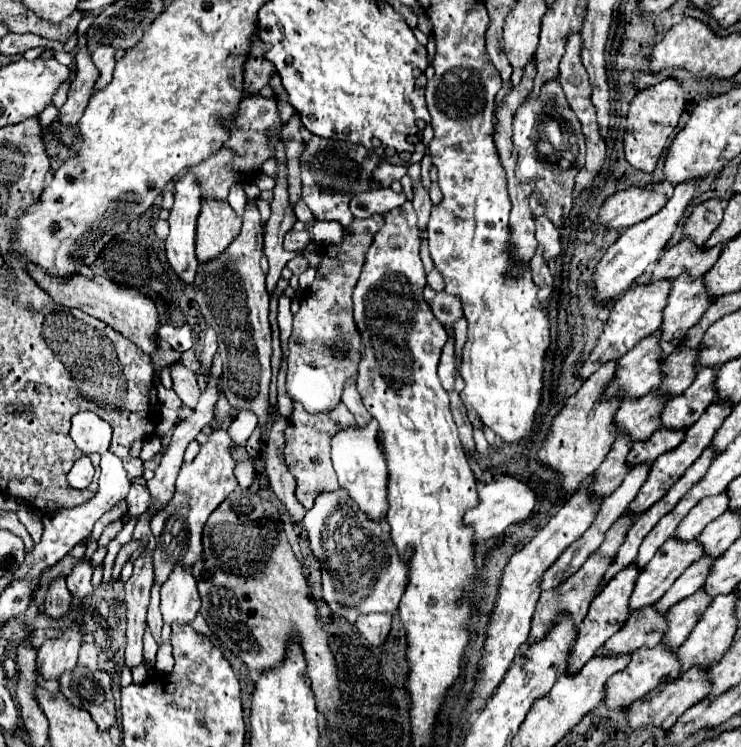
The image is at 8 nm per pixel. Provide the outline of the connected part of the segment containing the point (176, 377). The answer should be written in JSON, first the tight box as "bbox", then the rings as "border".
{"bbox":[170,361,200,409],"border":[[[176,361],[176,363],[170,365],[170,377],[172,377],[172,389],[176,391],[176,395],[180,397],[180,401],[184,405],[190,405],[194,409],[196,401],[200,397],[194,371],[190,371],[180,361]]]}

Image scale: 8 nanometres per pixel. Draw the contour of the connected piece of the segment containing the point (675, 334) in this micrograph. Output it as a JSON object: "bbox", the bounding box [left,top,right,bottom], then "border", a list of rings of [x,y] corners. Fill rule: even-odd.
{"bbox":[660,275,710,357],"border":[[[682,275],[672,281],[668,305],[664,307],[664,321],[660,323],[662,357],[668,357],[676,345],[680,345],[688,329],[700,321],[710,303],[702,277],[690,279]]]}

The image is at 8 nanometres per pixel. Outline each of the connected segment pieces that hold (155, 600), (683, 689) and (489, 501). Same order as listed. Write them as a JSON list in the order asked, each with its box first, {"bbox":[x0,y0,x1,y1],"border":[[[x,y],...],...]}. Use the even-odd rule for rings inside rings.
[{"bbox":[148,585,162,643],"border":[[[152,585],[150,605],[148,605],[148,627],[156,641],[160,643],[160,629],[162,629],[162,613],[160,613],[160,585]]]},{"bbox":[628,667,710,731],"border":[[[694,667],[688,673],[684,673],[682,677],[678,677],[678,679],[664,681],[660,693],[652,693],[650,701],[632,703],[632,707],[628,709],[628,725],[630,725],[630,729],[640,729],[640,727],[650,727],[652,725],[652,727],[662,727],[664,731],[668,731],[684,711],[688,711],[692,705],[702,701],[704,695],[710,691],[708,677],[704,677],[704,675],[706,675],[706,669]]]},{"bbox":[464,477,536,543],"border":[[[502,477],[488,485],[478,487],[478,499],[480,499],[478,505],[468,509],[468,513],[464,515],[464,525],[474,529],[476,543],[492,539],[492,537],[500,537],[510,525],[516,525],[516,523],[522,523],[524,519],[528,519],[532,513],[532,507],[536,505],[534,491],[526,483],[522,483],[514,477]]]}]

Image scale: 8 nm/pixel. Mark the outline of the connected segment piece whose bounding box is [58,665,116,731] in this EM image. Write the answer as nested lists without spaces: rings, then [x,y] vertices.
[[[78,665],[74,671],[62,673],[58,683],[60,693],[72,701],[72,705],[86,709],[100,731],[108,731],[116,723],[116,707],[108,673],[90,671]]]

